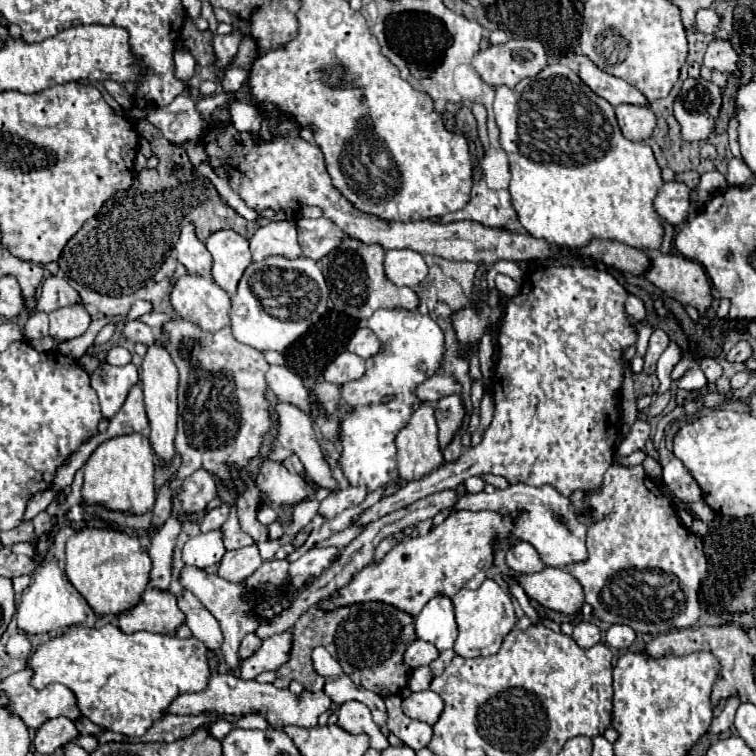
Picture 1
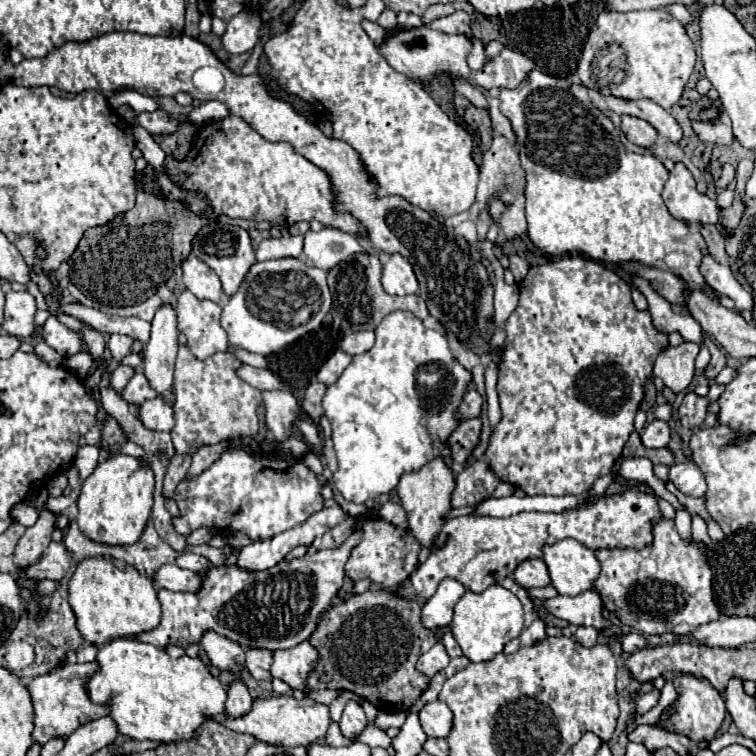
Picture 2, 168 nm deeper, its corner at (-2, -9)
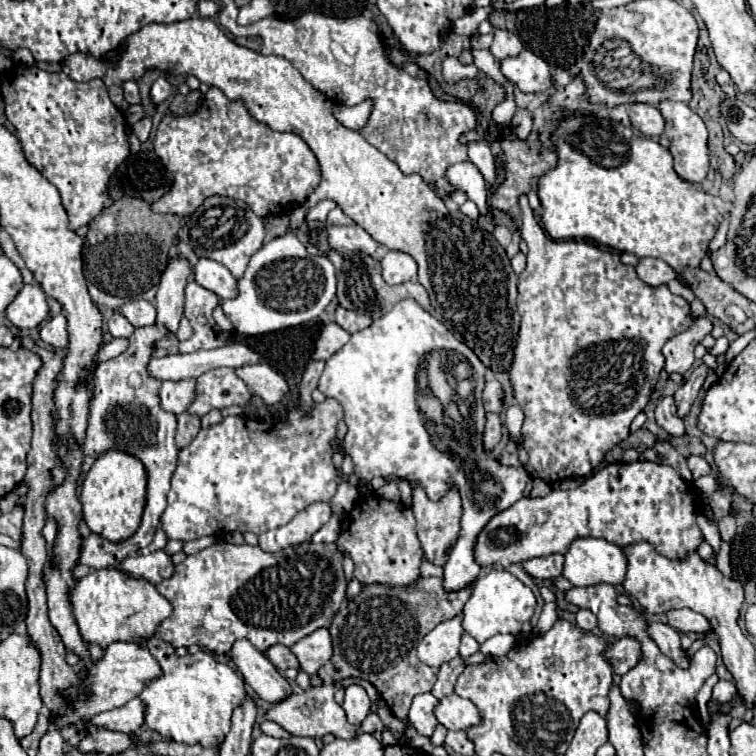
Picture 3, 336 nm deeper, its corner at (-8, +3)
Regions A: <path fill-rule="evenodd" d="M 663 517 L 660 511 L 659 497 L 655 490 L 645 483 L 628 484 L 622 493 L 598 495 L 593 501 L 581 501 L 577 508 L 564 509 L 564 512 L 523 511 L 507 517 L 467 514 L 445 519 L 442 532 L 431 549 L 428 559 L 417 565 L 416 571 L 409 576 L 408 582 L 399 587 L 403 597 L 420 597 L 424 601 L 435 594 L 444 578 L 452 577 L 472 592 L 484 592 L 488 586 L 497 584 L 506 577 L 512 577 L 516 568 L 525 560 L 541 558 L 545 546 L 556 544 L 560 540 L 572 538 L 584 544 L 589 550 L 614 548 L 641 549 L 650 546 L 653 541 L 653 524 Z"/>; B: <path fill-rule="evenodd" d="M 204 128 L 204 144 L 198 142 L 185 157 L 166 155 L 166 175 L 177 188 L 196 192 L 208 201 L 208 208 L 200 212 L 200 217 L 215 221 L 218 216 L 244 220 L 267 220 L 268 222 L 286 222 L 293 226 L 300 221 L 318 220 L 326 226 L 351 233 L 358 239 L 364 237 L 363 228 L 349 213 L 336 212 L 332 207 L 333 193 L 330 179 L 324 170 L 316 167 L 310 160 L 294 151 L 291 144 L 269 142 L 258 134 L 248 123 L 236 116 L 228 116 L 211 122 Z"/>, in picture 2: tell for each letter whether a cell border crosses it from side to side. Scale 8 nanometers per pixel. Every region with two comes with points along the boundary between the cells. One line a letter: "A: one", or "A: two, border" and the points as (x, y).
A: one
B: one

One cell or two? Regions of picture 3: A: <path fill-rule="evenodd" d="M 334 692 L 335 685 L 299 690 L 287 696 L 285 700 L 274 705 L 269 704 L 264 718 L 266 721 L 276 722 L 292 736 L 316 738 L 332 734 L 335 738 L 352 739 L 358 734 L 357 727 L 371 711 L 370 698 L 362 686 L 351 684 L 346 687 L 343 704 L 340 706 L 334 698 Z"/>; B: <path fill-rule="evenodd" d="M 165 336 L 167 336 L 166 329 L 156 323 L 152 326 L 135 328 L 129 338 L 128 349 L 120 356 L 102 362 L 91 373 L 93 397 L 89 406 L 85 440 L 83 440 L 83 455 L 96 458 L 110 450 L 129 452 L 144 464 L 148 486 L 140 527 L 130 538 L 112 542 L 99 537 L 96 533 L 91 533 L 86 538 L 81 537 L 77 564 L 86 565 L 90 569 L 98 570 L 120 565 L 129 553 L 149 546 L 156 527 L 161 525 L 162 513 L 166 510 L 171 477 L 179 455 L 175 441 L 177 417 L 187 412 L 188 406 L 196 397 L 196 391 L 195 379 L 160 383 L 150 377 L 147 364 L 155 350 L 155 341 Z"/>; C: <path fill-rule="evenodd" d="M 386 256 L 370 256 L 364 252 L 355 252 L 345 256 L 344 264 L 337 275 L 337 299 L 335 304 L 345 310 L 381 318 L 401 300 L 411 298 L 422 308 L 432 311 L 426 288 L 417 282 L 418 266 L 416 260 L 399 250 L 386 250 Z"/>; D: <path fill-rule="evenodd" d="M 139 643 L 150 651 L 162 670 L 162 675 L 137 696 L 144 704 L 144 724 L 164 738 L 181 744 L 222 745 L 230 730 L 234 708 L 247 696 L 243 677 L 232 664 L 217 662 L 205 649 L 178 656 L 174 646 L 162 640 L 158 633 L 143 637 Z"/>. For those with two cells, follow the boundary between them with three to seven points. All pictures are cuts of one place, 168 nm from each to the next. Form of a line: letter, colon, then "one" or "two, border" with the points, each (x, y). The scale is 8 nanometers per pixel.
A: two, border (341, 706), (345, 713), (345, 718), (356, 727)
B: two, border (161, 383), (157, 392), (158, 403), (164, 410), (169, 411), (176, 417)
C: two, border (380, 257), (381, 276), (388, 283), (397, 284), (411, 280), (416, 281)
D: one

